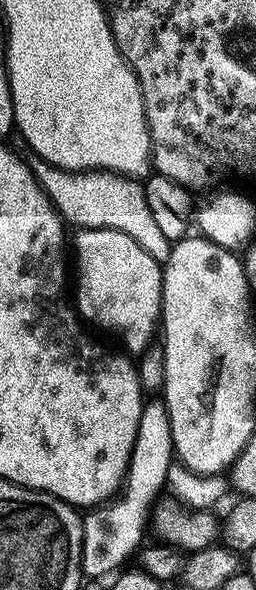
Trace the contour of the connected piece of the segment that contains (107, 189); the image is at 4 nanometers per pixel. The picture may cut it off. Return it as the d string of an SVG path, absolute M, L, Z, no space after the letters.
M89 169L87 171L65 171L63 172L62 178L64 178L64 207L62 203L62 215L69 224L74 223L73 225L77 228L97 227L98 229L114 229L121 233L126 233L126 235L132 237L134 241L136 241L138 245L146 251L146 253L150 253L151 257L154 257L159 261L167 259L168 255L172 251L172 243L168 240L168 238L166 238L166 236L164 236L162 229L158 229L158 225L154 221L154 216L150 213L150 205L146 205L146 197L144 196L143 186L141 186L135 178L127 175L116 175L113 171L97 171L95 169Z

